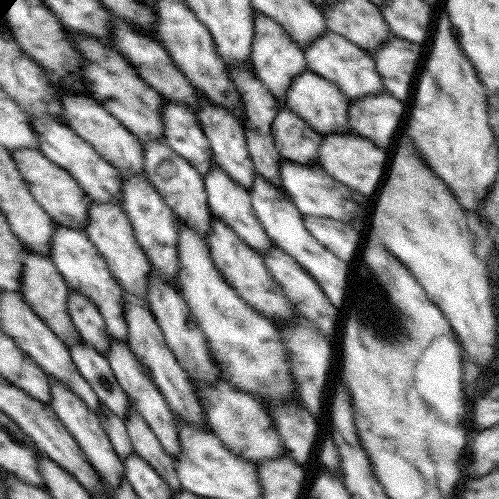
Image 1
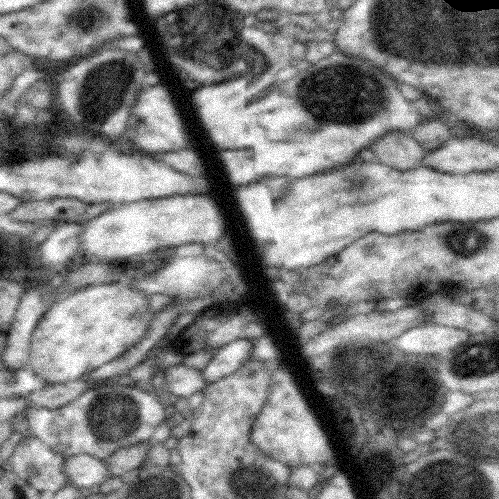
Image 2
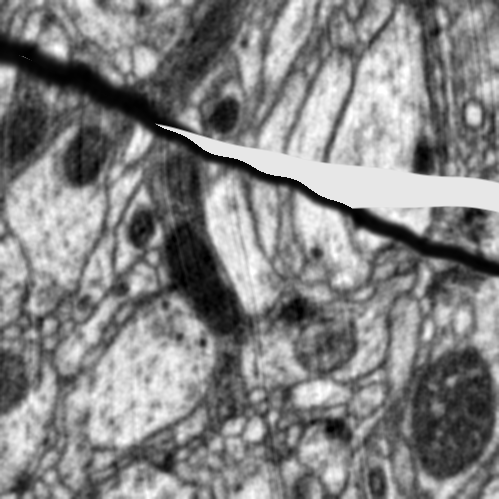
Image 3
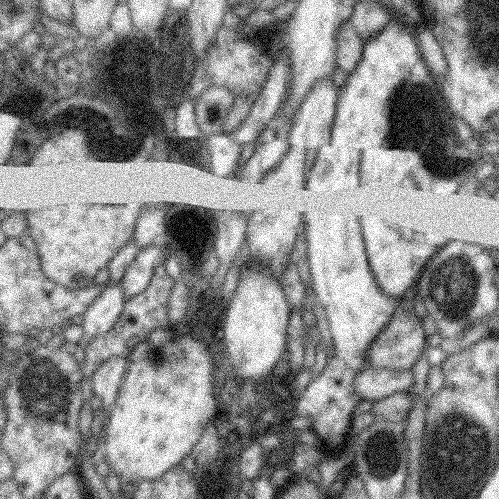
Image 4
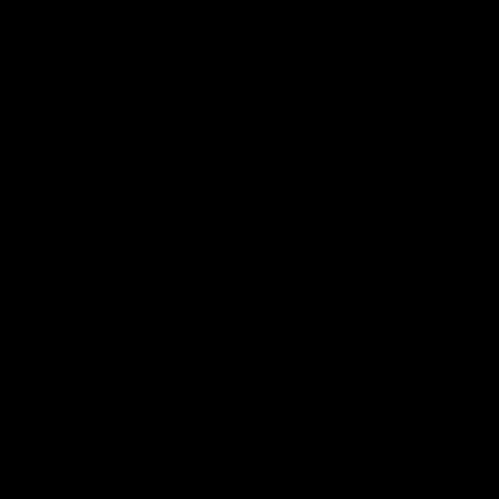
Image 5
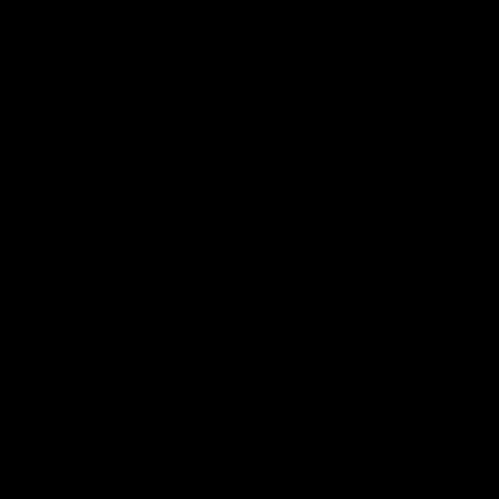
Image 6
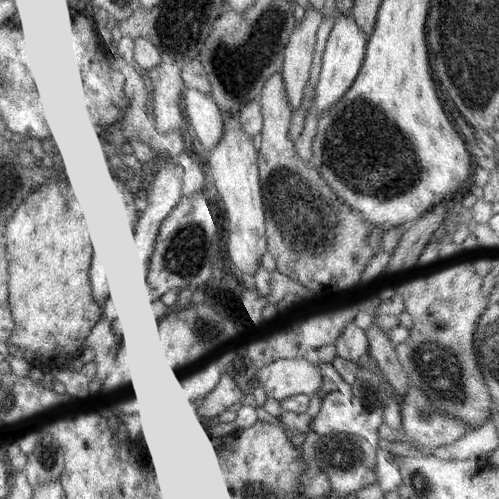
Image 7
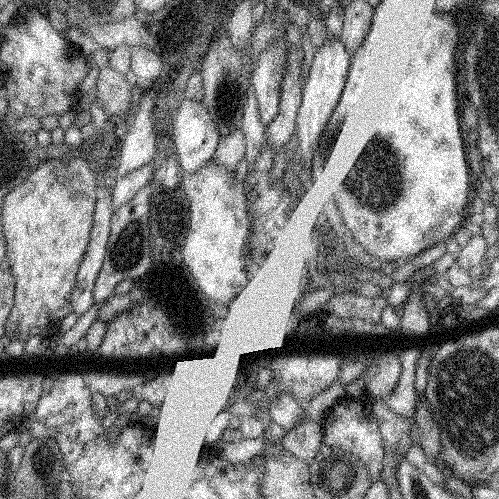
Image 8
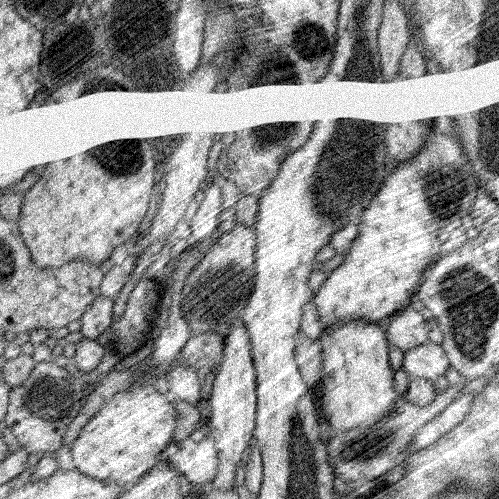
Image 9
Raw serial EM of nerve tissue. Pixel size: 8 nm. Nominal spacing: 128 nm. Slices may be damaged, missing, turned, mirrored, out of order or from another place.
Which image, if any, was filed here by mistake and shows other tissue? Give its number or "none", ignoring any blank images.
1

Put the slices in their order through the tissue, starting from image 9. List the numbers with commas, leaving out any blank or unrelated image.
9, 2, 4, 3, 8, 7

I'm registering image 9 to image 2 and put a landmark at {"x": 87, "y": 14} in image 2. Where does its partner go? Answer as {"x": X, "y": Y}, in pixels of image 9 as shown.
{"x": 453, "y": 464}

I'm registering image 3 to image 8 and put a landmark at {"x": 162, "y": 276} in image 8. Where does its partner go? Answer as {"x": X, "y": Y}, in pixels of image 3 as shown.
{"x": 184, "y": 253}

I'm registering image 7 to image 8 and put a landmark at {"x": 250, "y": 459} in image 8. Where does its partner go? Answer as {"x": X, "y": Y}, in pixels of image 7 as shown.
{"x": 256, "y": 447}

